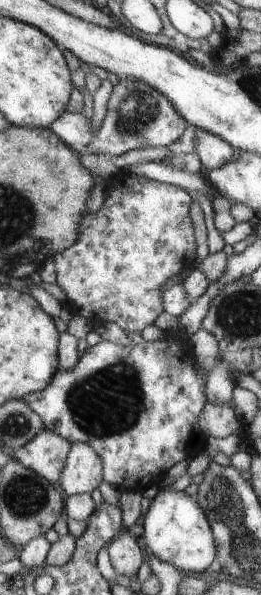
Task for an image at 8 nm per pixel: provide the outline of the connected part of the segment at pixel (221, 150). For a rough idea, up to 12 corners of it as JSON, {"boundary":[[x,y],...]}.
{"boundary":[[198,130],[194,152],[203,172],[224,167],[235,149],[221,137]]}

